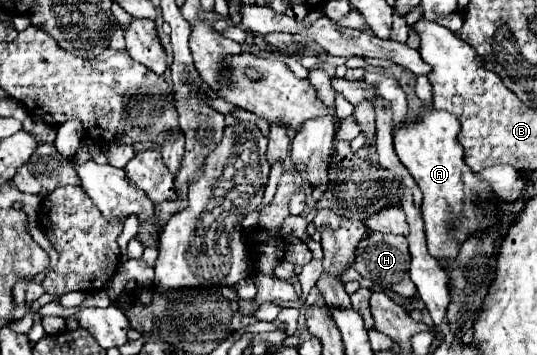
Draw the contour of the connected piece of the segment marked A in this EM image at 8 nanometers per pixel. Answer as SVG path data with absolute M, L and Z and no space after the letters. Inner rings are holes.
M425 102L417 120L409 124L403 122L393 130L395 152L423 192L421 214L425 220L427 248L441 264L455 258L463 238L475 230L487 230L487 226L497 224L497 210L491 206L491 186L489 182L475 178L471 168L463 162L463 148L457 142L459 130L459 120L455 120L453 114L435 110L433 104ZM449 226L455 226L453 234L449 234Z

